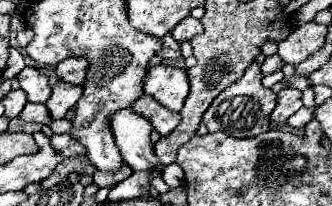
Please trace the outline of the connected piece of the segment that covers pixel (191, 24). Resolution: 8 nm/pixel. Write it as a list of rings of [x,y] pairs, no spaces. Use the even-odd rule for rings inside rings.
[[[187,17],[185,21],[181,21],[175,29],[173,29],[173,37],[183,43],[183,41],[191,41],[195,35],[199,35],[203,31],[203,25],[199,19],[195,17]]]

